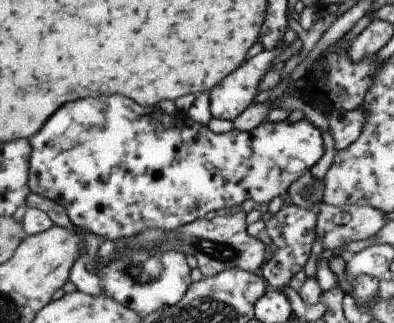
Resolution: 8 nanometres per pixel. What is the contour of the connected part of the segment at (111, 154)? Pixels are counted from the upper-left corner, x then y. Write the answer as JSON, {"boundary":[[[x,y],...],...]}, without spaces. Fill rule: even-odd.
{"boundary":[[[101,95],[95,99],[79,99],[73,103],[67,103],[65,107],[57,109],[45,125],[40,127],[27,141],[30,145],[28,159],[28,191],[41,197],[50,199],[65,208],[67,217],[71,225],[81,230],[93,233],[107,240],[115,238],[126,238],[134,236],[136,233],[147,228],[159,228],[165,231],[176,230],[177,227],[184,226],[186,223],[203,218],[208,211],[217,211],[225,207],[235,207],[240,205],[245,199],[251,199],[255,203],[269,202],[276,195],[285,196],[289,185],[295,181],[305,170],[313,167],[319,157],[323,155],[322,131],[314,127],[309,121],[302,118],[296,122],[289,123],[286,120],[281,122],[268,122],[263,120],[255,129],[248,132],[237,131],[235,128],[216,134],[207,125],[198,124],[189,119],[187,115],[175,112],[174,114],[161,113],[157,105],[140,106],[138,103],[123,97],[123,95]]]}

